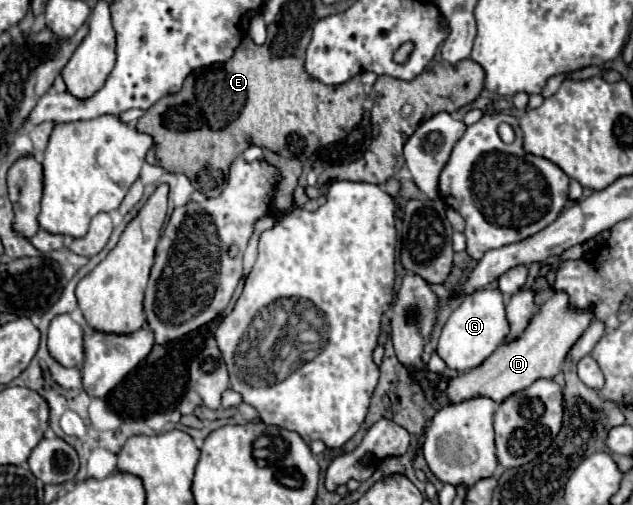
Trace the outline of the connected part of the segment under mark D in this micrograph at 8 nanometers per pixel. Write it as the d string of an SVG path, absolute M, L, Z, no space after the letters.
M550 293L542 309L532 317L524 335L512 343L498 347L480 367L462 373L462 379L452 379L446 389L446 399L450 399L450 403L458 403L460 399L470 399L472 395L488 395L496 399L496 403L500 403L508 395L532 385L540 377L552 379L556 373L560 373L566 353L586 331L590 321L590 311L570 309L568 297L564 293Z

